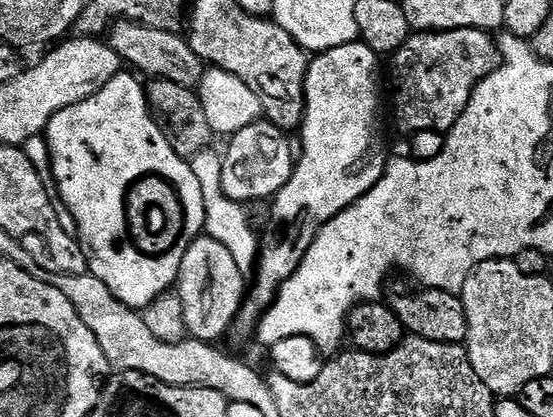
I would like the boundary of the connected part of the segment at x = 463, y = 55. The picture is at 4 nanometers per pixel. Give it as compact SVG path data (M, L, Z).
M461 27L448 33L420 33L407 38L407 42L390 58L391 81L395 84L395 117L407 135L419 132L448 134L461 119L473 91L501 63L499 42L488 30Z

